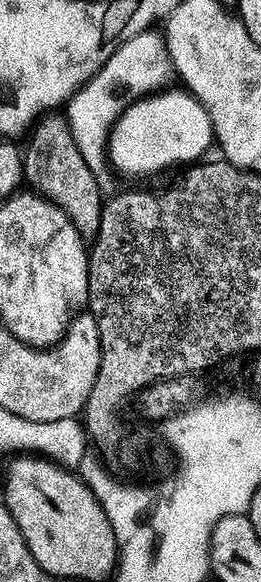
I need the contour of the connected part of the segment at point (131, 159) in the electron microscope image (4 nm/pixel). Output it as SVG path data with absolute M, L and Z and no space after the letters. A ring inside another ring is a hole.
M162 90L152 96L136 100L125 109L124 114L117 120L107 145L107 154L111 164L121 172L130 172L133 176L149 176L152 172L161 172L164 168L173 168L176 164L192 165L200 161L201 156L215 144L213 123L207 110L200 104L193 93L188 90L169 92Z

